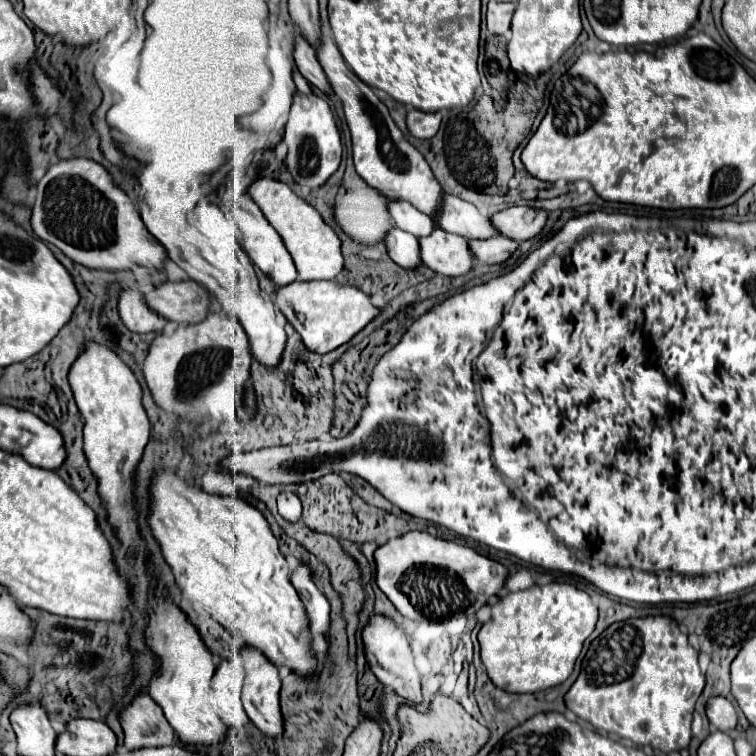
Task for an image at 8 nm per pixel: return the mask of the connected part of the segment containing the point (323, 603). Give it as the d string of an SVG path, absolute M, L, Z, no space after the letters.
M298 564L292 584L308 612L310 618L310 632L312 636L328 636L330 630L330 604L324 596L324 592L312 582L312 574L308 566Z

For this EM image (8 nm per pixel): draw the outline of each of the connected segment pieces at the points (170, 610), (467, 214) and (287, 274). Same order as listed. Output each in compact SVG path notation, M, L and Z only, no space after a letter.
M158 600L154 608L154 620L150 622L150 648L160 656L158 676L150 682L148 694L162 708L164 718L174 728L178 740L186 746L212 746L226 742L230 738L228 726L212 712L208 704L206 688L216 664L212 654L202 644L196 628L186 620L186 616L170 602Z
M444 194L444 204L442 210L434 216L434 224L446 232L460 234L466 240L490 238L496 234L488 216L480 214L474 204L452 194Z
M240 196L238 200L238 206L234 210L234 220L238 224L238 228L242 230L242 236L244 236L244 248L250 256L250 260L266 274L274 280L276 286L286 286L290 282L296 280L296 266L290 258L290 252L286 250L280 234L272 228L272 224L264 218L262 210L256 206L256 202L250 198L250 196Z

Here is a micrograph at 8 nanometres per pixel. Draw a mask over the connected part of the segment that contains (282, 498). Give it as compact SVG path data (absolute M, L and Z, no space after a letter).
M280 492L278 494L278 512L286 518L286 520L300 520L302 514L302 504L298 500L298 496L294 492Z

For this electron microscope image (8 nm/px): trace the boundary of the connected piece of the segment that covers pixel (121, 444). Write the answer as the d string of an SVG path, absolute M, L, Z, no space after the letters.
M86 340L82 352L72 362L68 382L84 420L84 452L90 470L100 482L100 496L106 504L108 518L118 532L118 538L130 548L138 550L144 546L138 526L136 512L130 504L132 498L132 476L134 466L142 458L144 446L150 440L150 418L142 404L142 386L134 376L132 368L120 360L120 356L94 340Z

